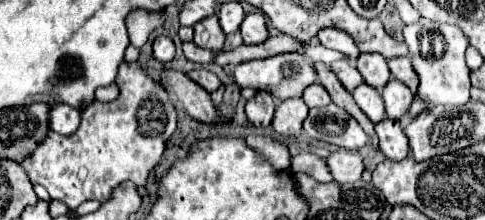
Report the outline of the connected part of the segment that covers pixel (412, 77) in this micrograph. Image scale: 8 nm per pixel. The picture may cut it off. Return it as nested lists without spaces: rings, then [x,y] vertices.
[[[400,56],[400,58],[388,60],[388,68],[390,68],[390,72],[392,72],[394,78],[398,78],[398,80],[404,82],[412,92],[416,92],[418,74],[414,72],[414,68],[412,68],[412,64],[410,64],[410,56]]]

